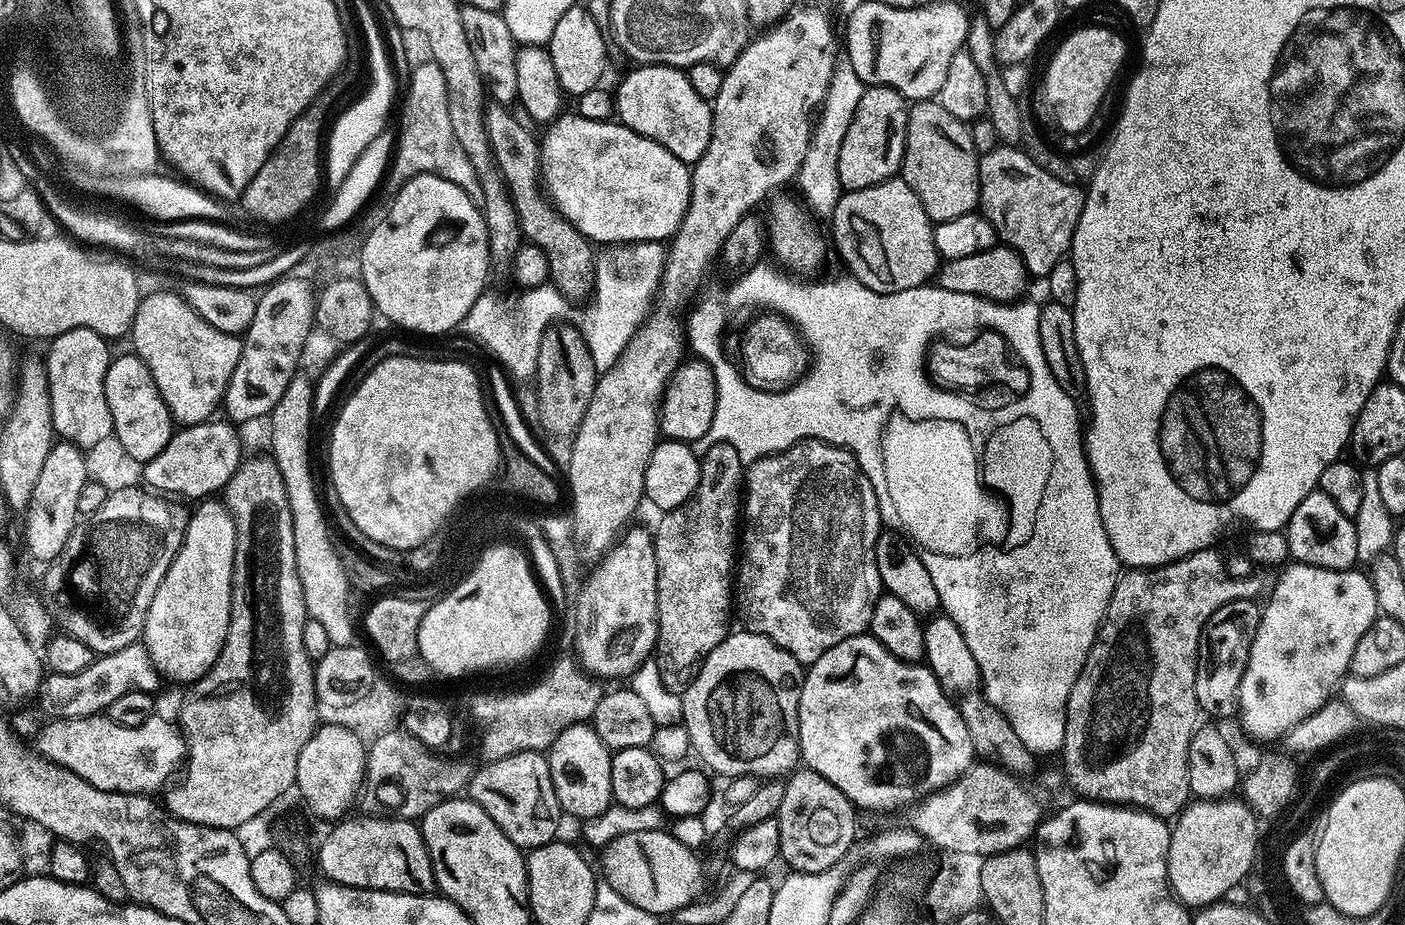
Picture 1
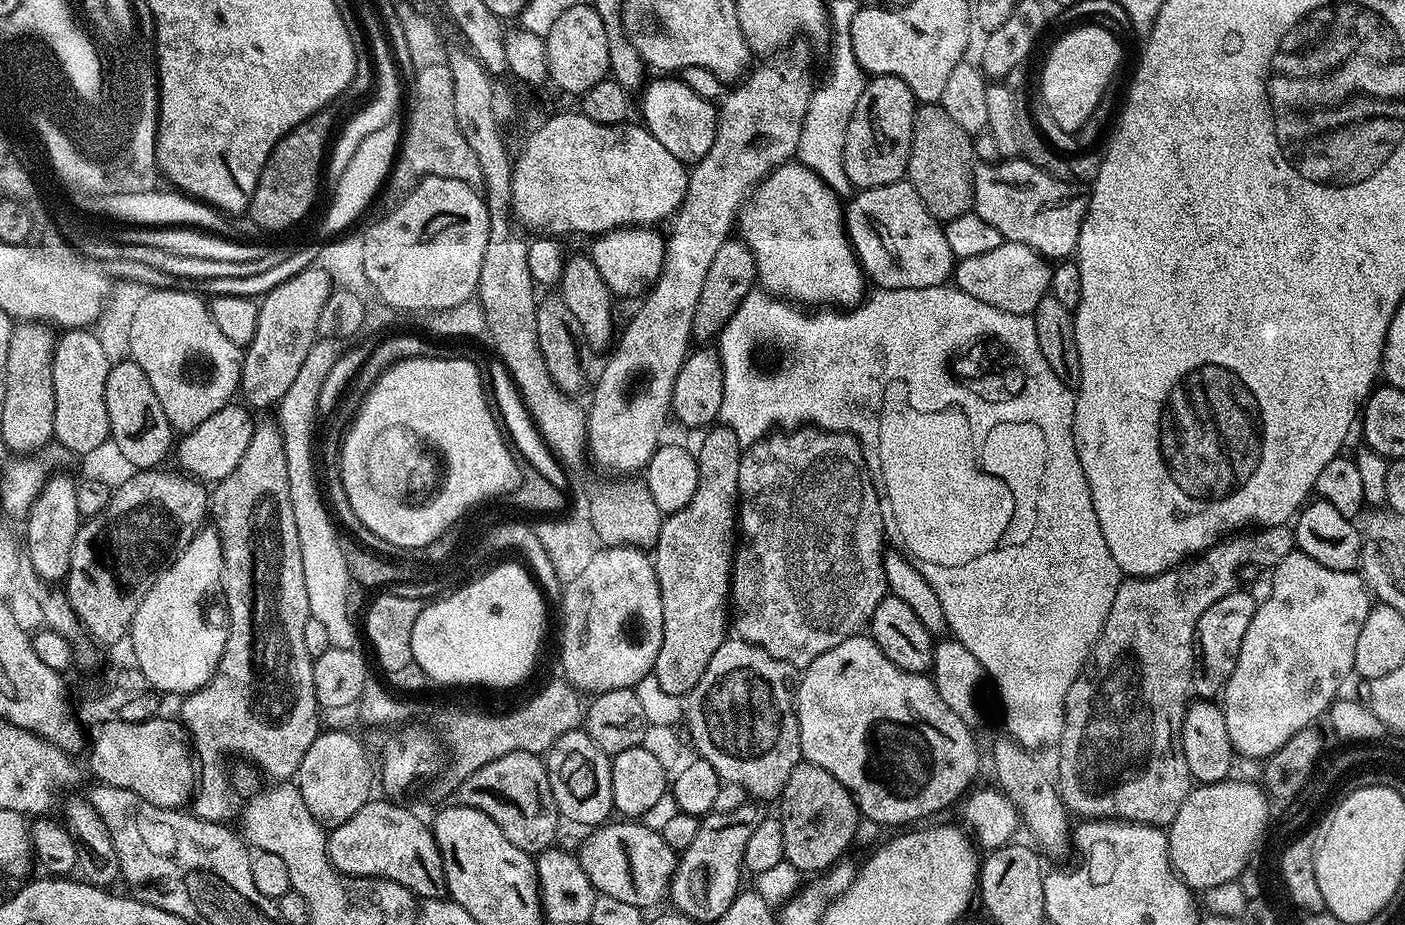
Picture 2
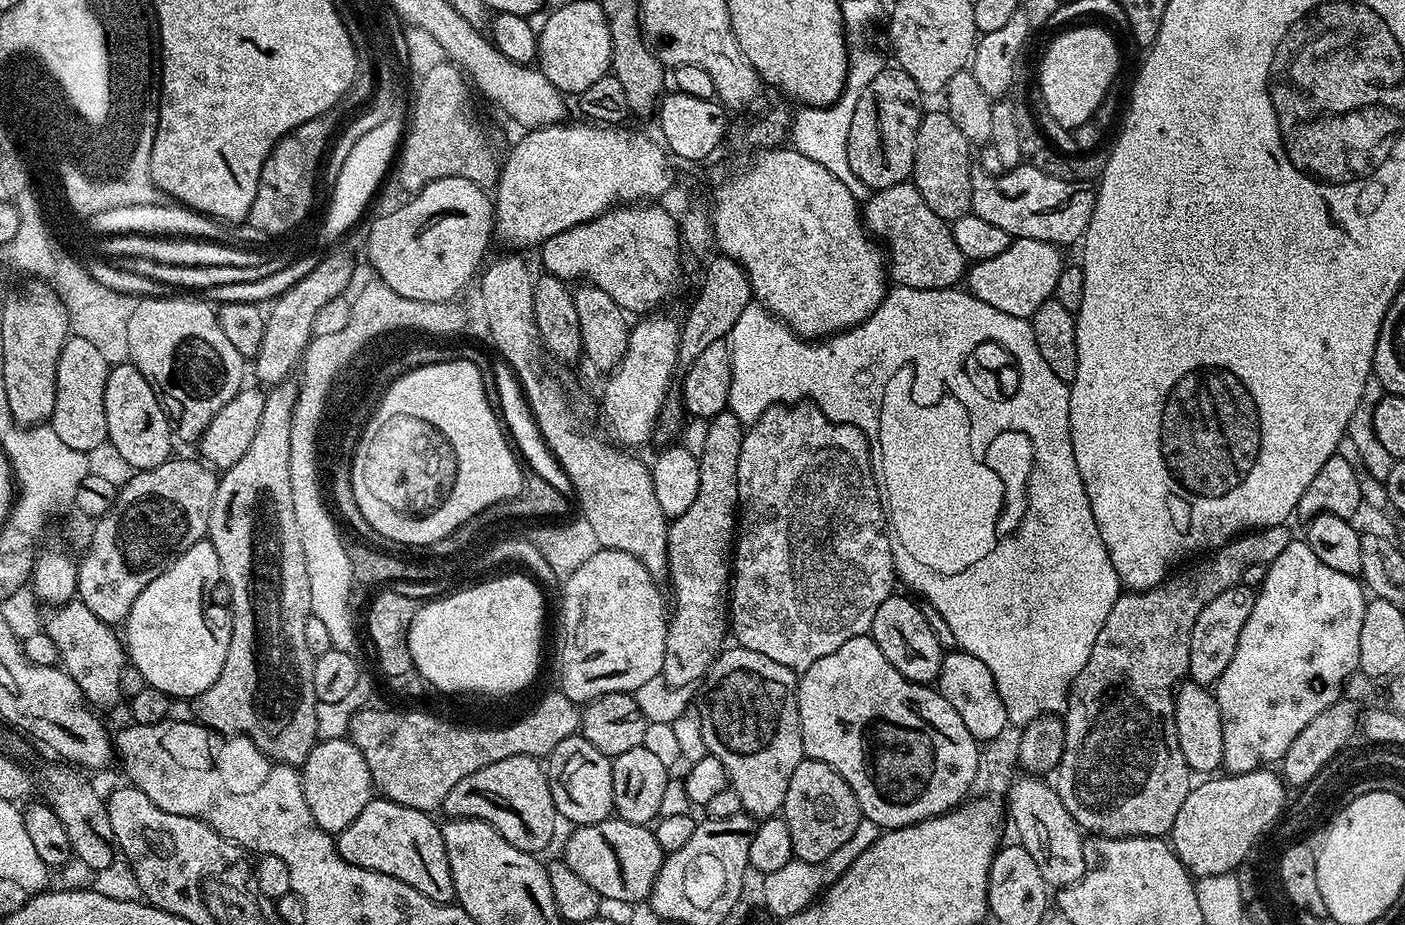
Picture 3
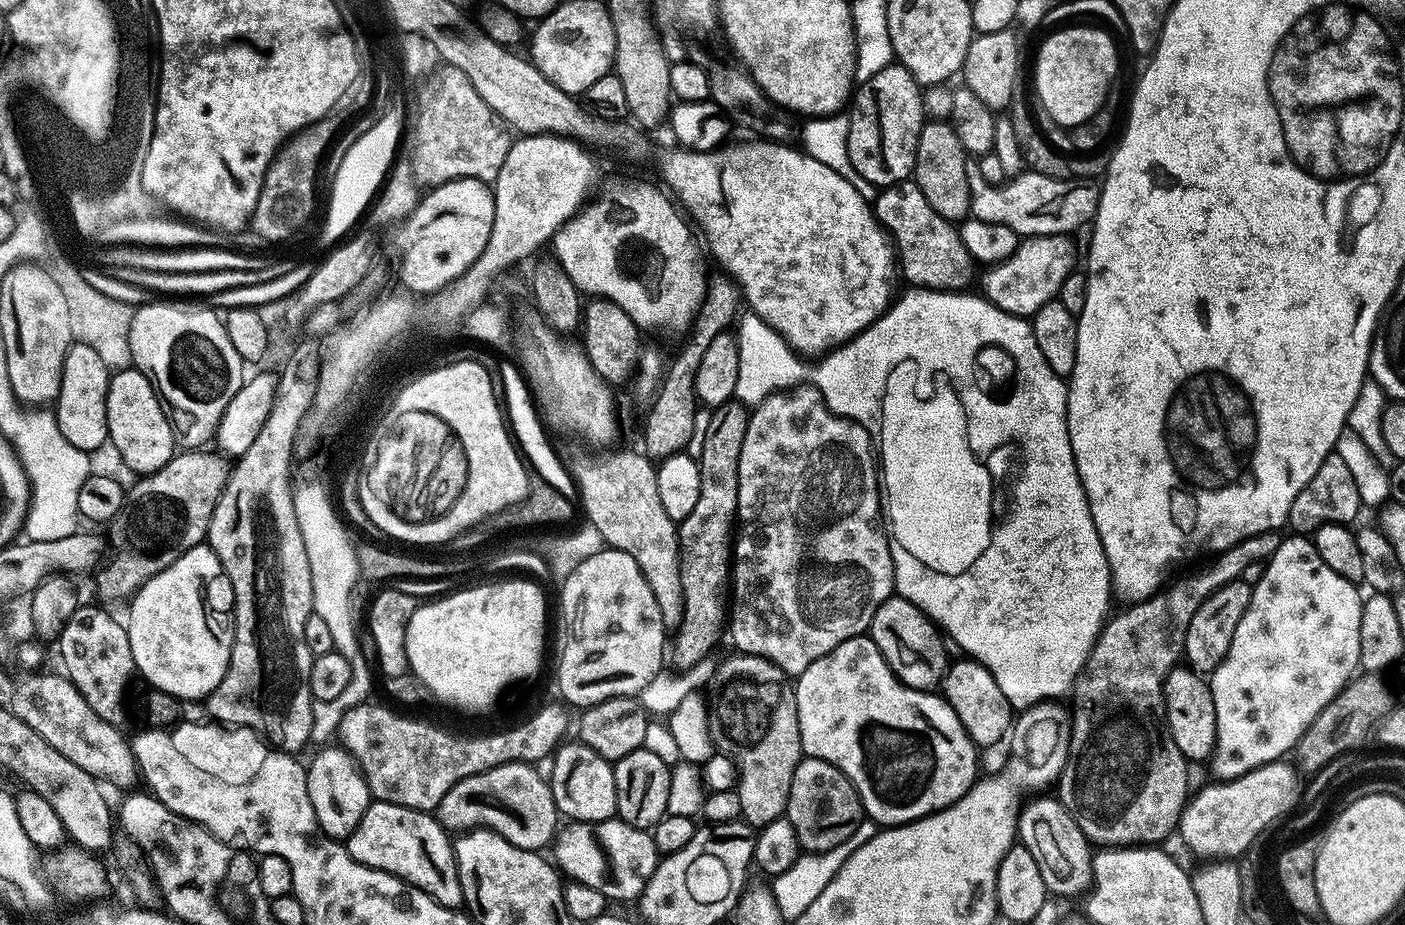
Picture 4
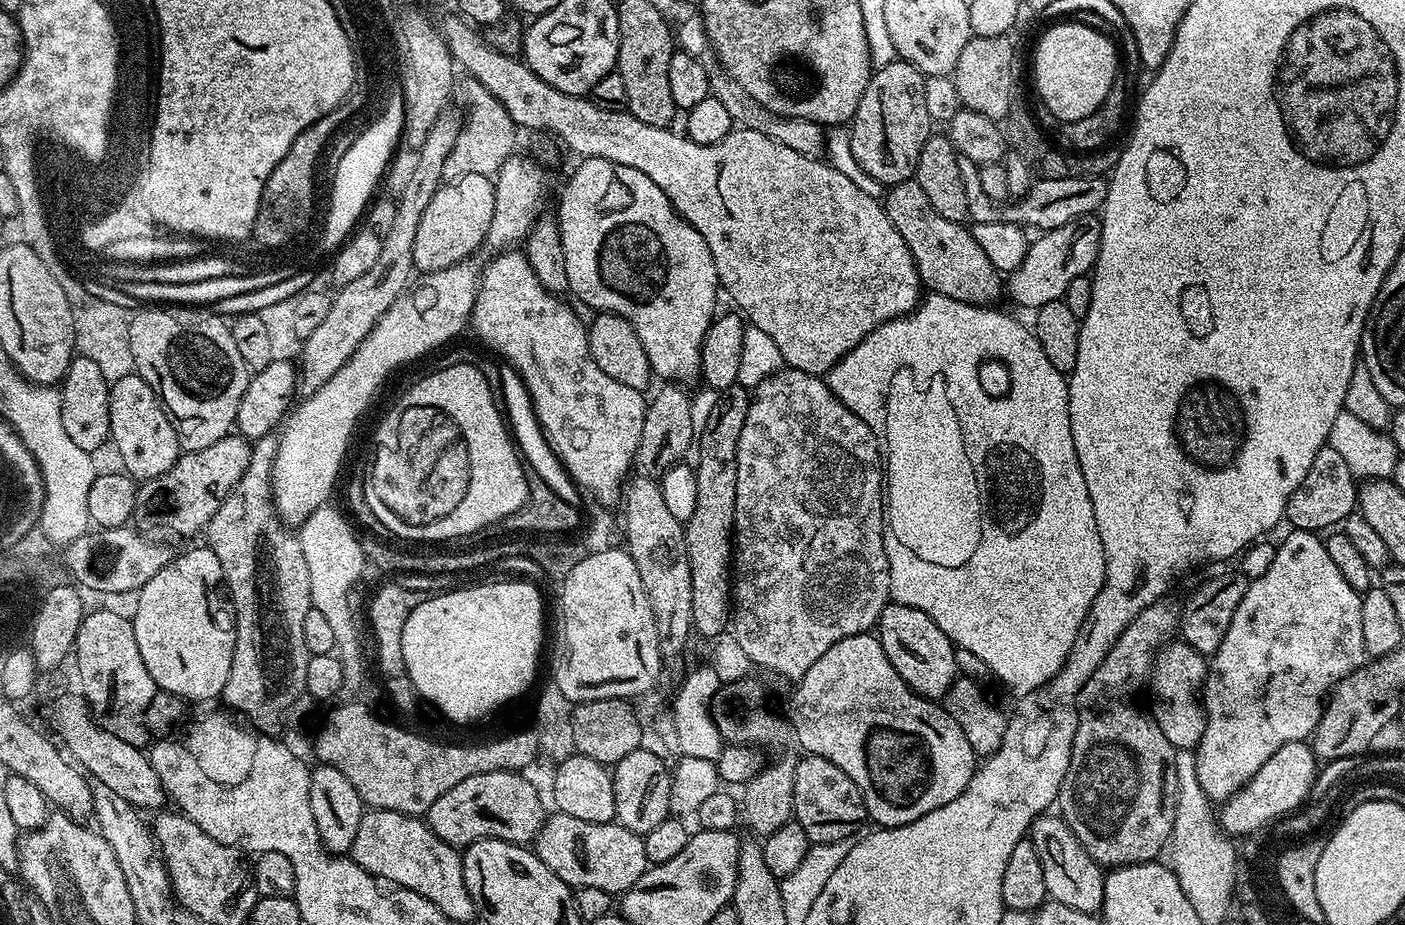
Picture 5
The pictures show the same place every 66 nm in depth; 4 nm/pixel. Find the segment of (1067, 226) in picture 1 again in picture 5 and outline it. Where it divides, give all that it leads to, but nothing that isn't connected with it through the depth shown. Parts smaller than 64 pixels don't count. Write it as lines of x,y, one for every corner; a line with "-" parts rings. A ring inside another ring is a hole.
960,155
958,170
962,173
962,187
966,190
968,203
968,220
972,224
994,222
995,220
1008,220
1011,224
1027,226
1029,229
1047,230
1057,228
1079,216
1090,216
1099,213
1104,206
1104,199
1108,193
1108,180
1102,176
1063,176
1057,180
1037,179
1032,188
1023,198
1009,203
1005,212
1000,212
1001,205
982,190
980,168
970,158
-
1012,204
1012,205
1011,205
-
1029,224
1029,225
1028,225
-
1032,227
1032,228
1031,228

